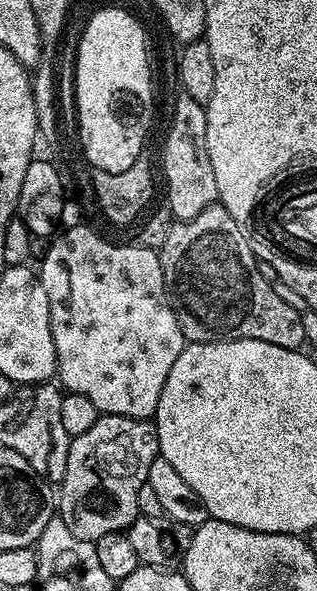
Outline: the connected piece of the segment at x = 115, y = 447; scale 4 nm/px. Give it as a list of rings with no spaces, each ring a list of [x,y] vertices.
[[[100,414],[98,421],[86,433],[74,436],[69,445],[69,465],[65,465],[65,477],[63,478],[63,482],[58,484],[57,487],[57,515],[63,519],[65,525],[77,537],[87,540],[94,541],[100,539],[101,537],[105,537],[105,533],[126,532],[127,526],[135,519],[140,518],[140,513],[137,509],[137,493],[141,493],[141,485],[147,481],[149,465],[153,465],[153,461],[157,458],[160,458],[159,442],[157,441],[154,422],[151,419],[130,419],[129,417],[121,417],[120,415]]]

